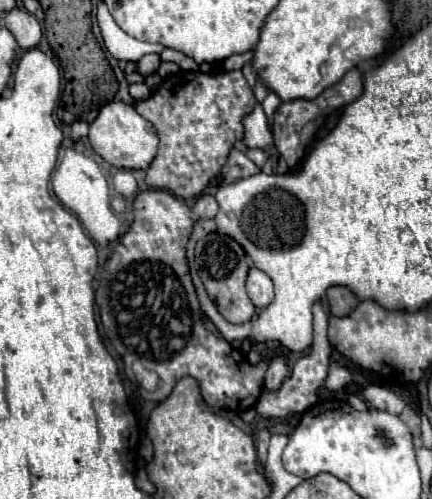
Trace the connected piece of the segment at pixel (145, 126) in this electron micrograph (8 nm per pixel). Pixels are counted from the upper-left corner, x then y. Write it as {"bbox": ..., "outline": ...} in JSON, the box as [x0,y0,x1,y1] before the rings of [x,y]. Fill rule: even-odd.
{"bbox":[90,103,158,169],"outline":[[[108,103],[90,125],[90,145],[104,161],[118,169],[148,169],[158,149],[158,135],[152,123],[138,115],[132,105]]]}

